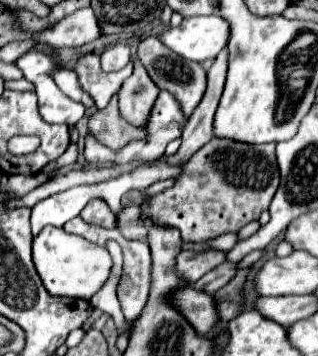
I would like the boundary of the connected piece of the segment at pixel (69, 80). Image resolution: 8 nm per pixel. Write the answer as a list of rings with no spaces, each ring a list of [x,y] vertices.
[[[60,70],[52,74],[52,77],[63,93],[71,99],[82,103],[86,108],[93,107],[93,99],[79,87],[77,75],[71,70]]]

